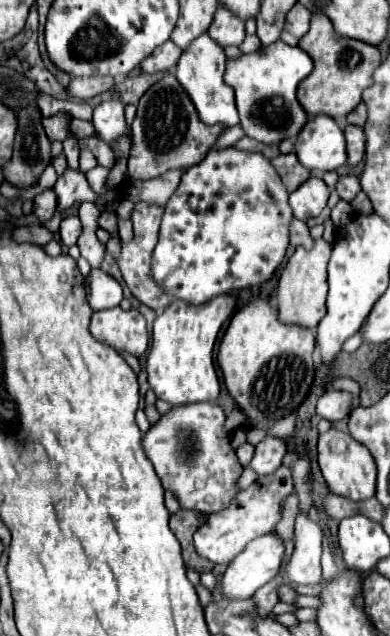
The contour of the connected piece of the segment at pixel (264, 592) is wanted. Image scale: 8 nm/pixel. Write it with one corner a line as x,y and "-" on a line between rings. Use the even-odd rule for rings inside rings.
274,577
270,583
266,583
264,587
260,587
260,589
252,595
252,599
254,599
256,609
260,611
260,615
270,613
272,607
278,603
278,595
276,595
276,587
278,587
278,585
282,585
282,581
280,581
280,577

